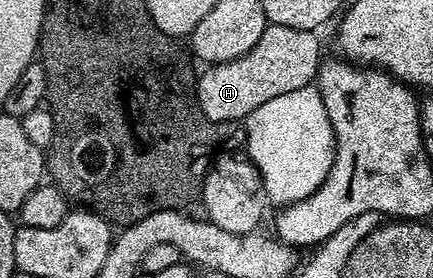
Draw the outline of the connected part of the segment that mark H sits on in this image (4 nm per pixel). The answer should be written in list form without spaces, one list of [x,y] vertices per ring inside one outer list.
[[[268,24],[265,34],[257,38],[257,46],[241,58],[224,64],[212,64],[197,80],[201,110],[211,120],[246,121],[257,106],[265,106],[269,98],[290,94],[292,90],[312,87],[319,74],[318,31],[293,30],[293,26]]]

